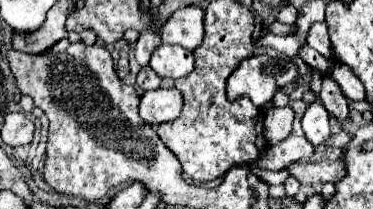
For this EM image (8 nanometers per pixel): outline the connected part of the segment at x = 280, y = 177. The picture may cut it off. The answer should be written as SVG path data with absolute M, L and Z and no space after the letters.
M252 170L254 174L258 174L264 182L268 184L282 184L290 174L286 170L280 170L280 172L266 172L266 170Z

